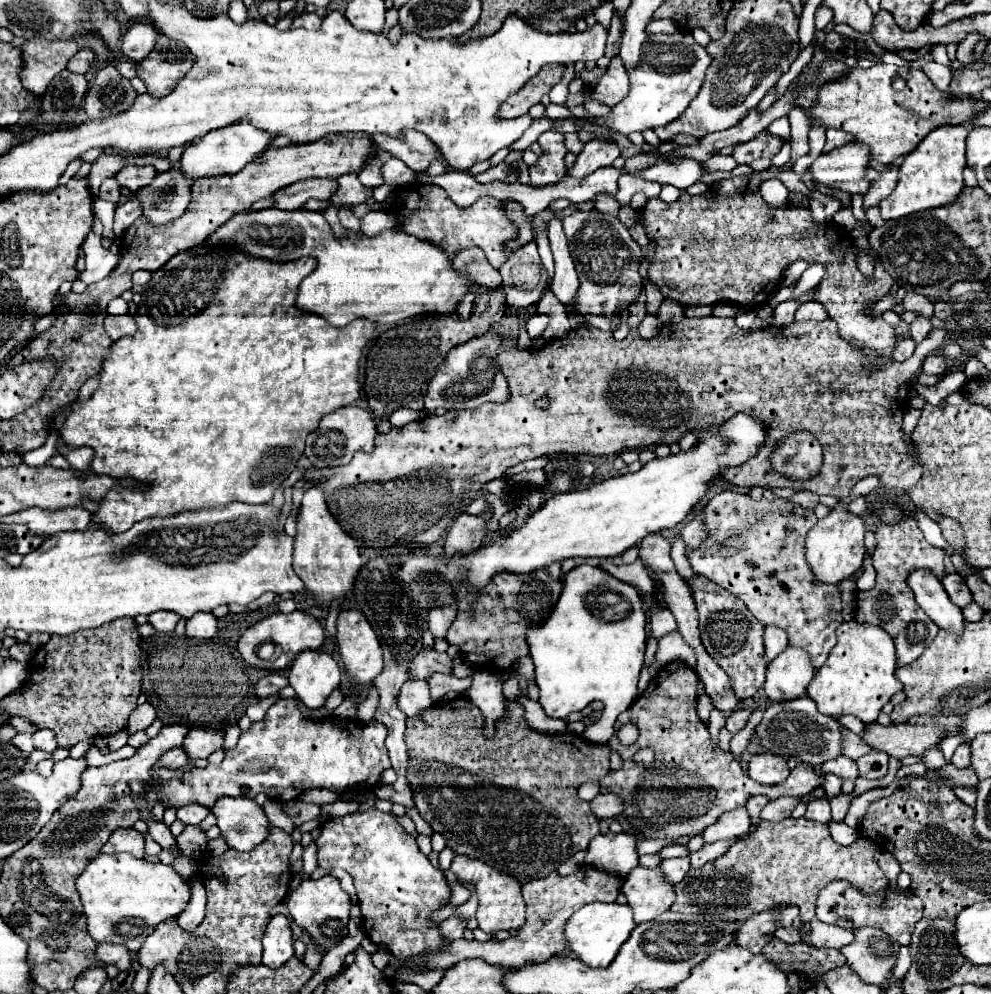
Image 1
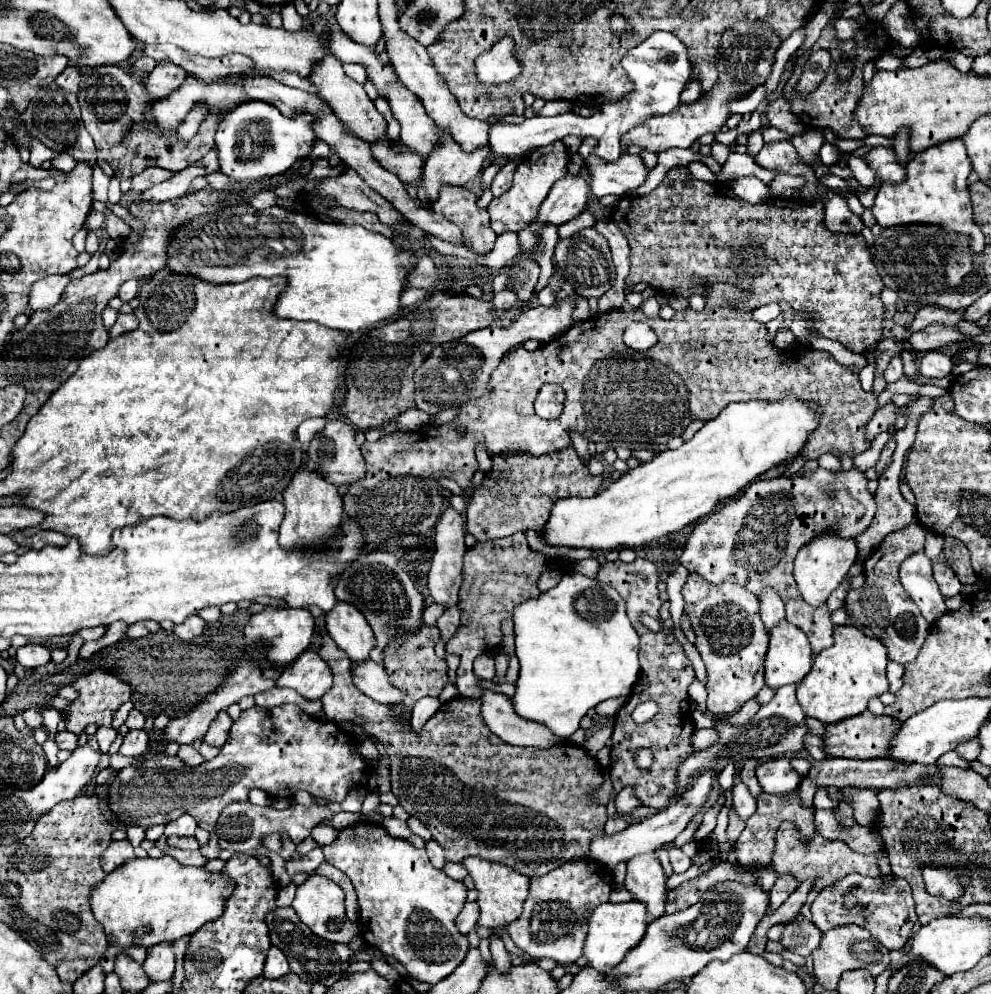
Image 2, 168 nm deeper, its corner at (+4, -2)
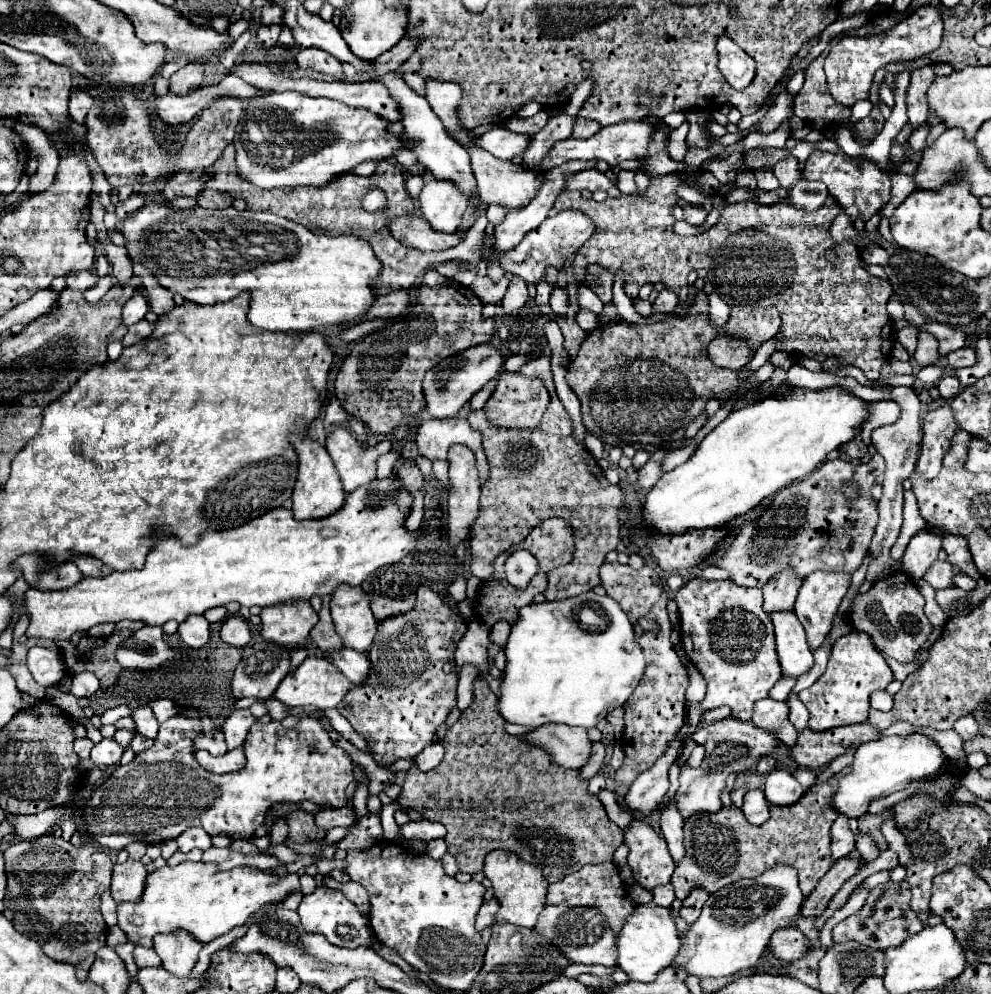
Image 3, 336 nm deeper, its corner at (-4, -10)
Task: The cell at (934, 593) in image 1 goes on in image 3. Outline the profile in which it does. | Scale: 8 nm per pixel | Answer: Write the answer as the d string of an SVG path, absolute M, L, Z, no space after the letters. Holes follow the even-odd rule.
M924 530L920 534L916 534L908 548L906 554L902 558L902 568L908 576L912 576L914 580L922 580L926 570L938 560L938 552L942 548L942 538L940 534L932 532L932 530Z

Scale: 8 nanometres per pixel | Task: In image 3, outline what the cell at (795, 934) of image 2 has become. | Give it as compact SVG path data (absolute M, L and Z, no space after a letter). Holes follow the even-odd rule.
M788 926L788 928L776 930L772 934L770 946L772 946L774 956L782 958L786 962L800 960L806 952L812 950L812 942L796 926Z

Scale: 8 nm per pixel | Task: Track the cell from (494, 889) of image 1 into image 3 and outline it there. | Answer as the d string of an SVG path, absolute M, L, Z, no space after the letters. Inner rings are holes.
M494 850L486 856L484 876L492 882L494 898L500 902L494 922L510 922L516 926L532 928L544 906L544 896L546 896L546 888L548 888L548 882L542 876L542 872L534 866L526 866L526 862L518 862L518 858L514 858L514 854Z

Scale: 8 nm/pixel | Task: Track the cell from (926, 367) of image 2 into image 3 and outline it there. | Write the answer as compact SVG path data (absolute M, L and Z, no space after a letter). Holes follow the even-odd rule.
M944 374L940 380L938 380L938 390L940 390L940 396L942 398L954 398L958 392L960 392L960 382L956 376L952 374Z

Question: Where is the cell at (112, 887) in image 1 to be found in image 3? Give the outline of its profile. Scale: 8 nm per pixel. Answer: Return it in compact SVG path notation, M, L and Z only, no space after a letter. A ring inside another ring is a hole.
M182 862L178 866L164 866L146 876L146 886L138 902L120 902L116 926L136 946L152 948L156 934L170 934L186 930L198 942L210 942L234 926L248 920L252 912L270 902L282 902L290 892L300 890L298 874L280 878L268 870L256 868L232 868L228 872L218 870L214 864Z

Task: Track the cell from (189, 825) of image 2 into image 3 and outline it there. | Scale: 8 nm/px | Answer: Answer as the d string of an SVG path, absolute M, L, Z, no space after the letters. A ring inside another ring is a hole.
M190 828L190 830L182 832L182 834L176 838L176 842L178 842L178 848L180 848L182 852L188 852L188 850L192 850L192 848L208 850L208 848L212 846L210 834L206 834L206 830L202 830L202 828Z

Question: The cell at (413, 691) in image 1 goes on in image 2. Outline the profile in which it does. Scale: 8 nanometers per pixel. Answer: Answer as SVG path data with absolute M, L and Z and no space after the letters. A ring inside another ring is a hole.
M366 660L362 664L352 664L352 678L354 678L354 686L358 686L358 690L362 690L362 694L374 698L378 704L394 706L394 704L402 702L402 698L406 696L402 690L398 690L390 684L388 674L374 660Z

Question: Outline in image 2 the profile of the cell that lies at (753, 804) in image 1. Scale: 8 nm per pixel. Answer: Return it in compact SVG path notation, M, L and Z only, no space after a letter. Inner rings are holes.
M751 758L743 766L740 774L742 782L744 782L744 784L748 784L748 788L750 788L750 792L752 792L754 796L762 794L762 786L758 786L758 780L756 780L755 776L756 767L756 761Z

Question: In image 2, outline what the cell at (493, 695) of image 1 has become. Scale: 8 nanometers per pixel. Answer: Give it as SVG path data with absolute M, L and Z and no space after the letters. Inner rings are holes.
M486 690L482 694L482 716L486 726L504 742L512 746L532 746L532 748L550 748L566 742L552 734L548 726L540 722L530 722L520 718L508 696L498 694L494 690Z

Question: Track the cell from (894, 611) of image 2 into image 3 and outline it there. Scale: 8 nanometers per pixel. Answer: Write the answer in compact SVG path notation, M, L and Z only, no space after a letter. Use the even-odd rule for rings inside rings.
M902 570L890 572L888 576L876 580L866 594L858 594L852 604L850 622L856 630L864 630L876 648L904 664L914 660L918 648L926 642L932 630L932 624L924 614L924 598L914 580Z

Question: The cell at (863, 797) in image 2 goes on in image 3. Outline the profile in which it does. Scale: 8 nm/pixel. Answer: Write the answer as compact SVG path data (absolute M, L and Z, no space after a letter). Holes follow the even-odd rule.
M886 818L880 828L882 828L882 834L884 834L886 842L888 842L888 848L892 848L894 852L898 852L900 864L906 864L910 860L910 852L906 850L906 838L902 838L902 832L896 830L894 820Z

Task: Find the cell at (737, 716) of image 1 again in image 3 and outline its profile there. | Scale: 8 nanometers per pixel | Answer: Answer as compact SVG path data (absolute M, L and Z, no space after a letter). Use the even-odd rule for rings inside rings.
M772 698L758 700L754 704L754 716L752 716L754 726L774 726L778 732L788 732L788 746L794 748L798 742L798 730L790 724L788 720L788 704L786 702L776 702Z

